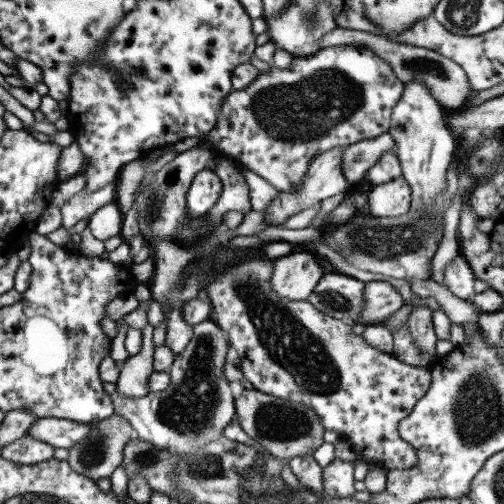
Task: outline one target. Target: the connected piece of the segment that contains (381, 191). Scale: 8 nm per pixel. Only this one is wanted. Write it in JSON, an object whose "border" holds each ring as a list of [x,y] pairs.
{"border":[[[400,175],[398,180],[374,185],[368,195],[369,208],[365,213],[372,217],[388,219],[405,215],[411,210],[411,189]]]}

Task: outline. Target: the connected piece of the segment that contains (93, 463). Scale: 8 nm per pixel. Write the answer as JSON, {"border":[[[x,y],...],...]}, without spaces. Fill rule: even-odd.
{"border":[[[112,413],[108,418],[94,421],[95,425],[89,433],[76,445],[69,448],[67,461],[74,472],[87,476],[96,482],[100,478],[110,478],[110,475],[124,458],[125,444],[131,439],[132,425],[122,418],[120,413]]]}

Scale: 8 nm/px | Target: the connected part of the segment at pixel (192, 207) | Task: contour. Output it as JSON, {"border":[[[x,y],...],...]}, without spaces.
{"border":[[[212,166],[194,176],[186,193],[186,208],[191,219],[202,217],[216,206],[222,195],[222,184]]]}

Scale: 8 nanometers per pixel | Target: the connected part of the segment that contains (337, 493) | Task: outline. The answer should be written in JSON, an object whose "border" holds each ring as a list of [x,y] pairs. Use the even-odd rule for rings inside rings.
{"border":[[[334,458],[322,471],[322,484],[326,494],[331,498],[352,497],[355,489],[354,464],[356,460],[344,461]]]}

